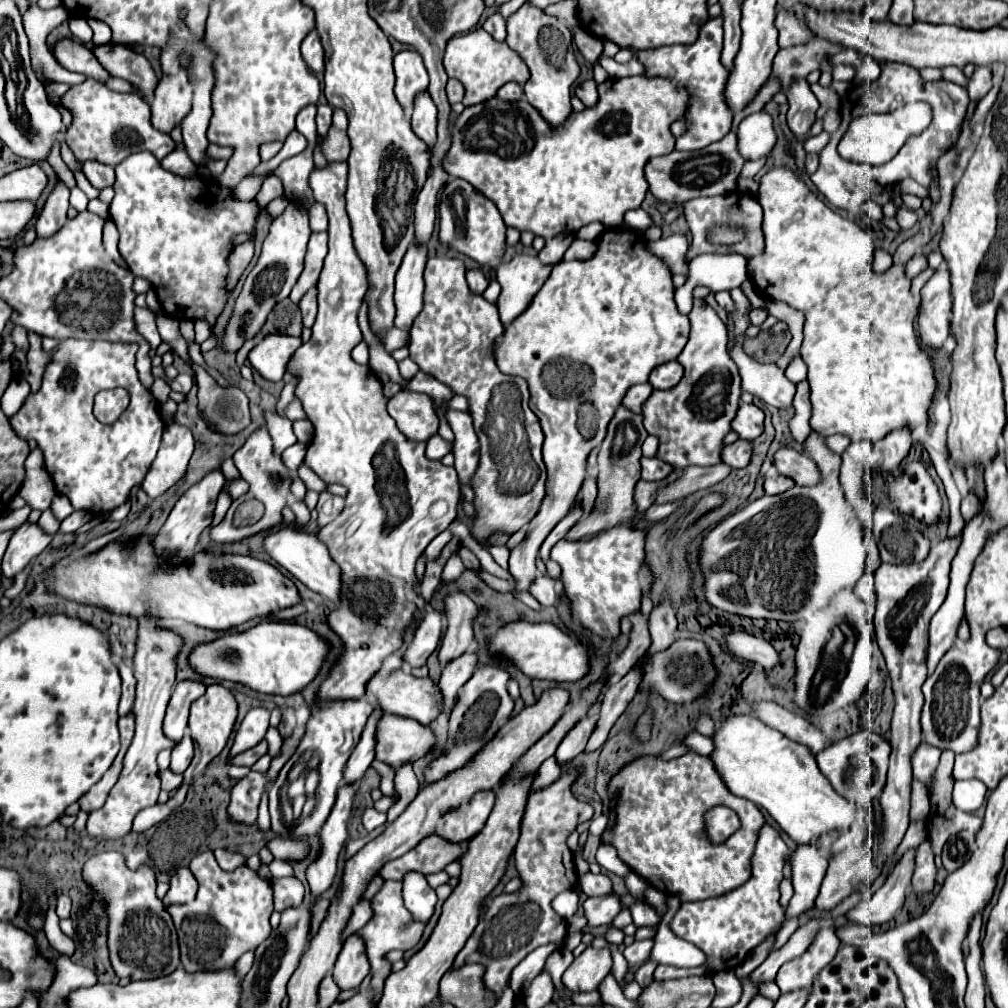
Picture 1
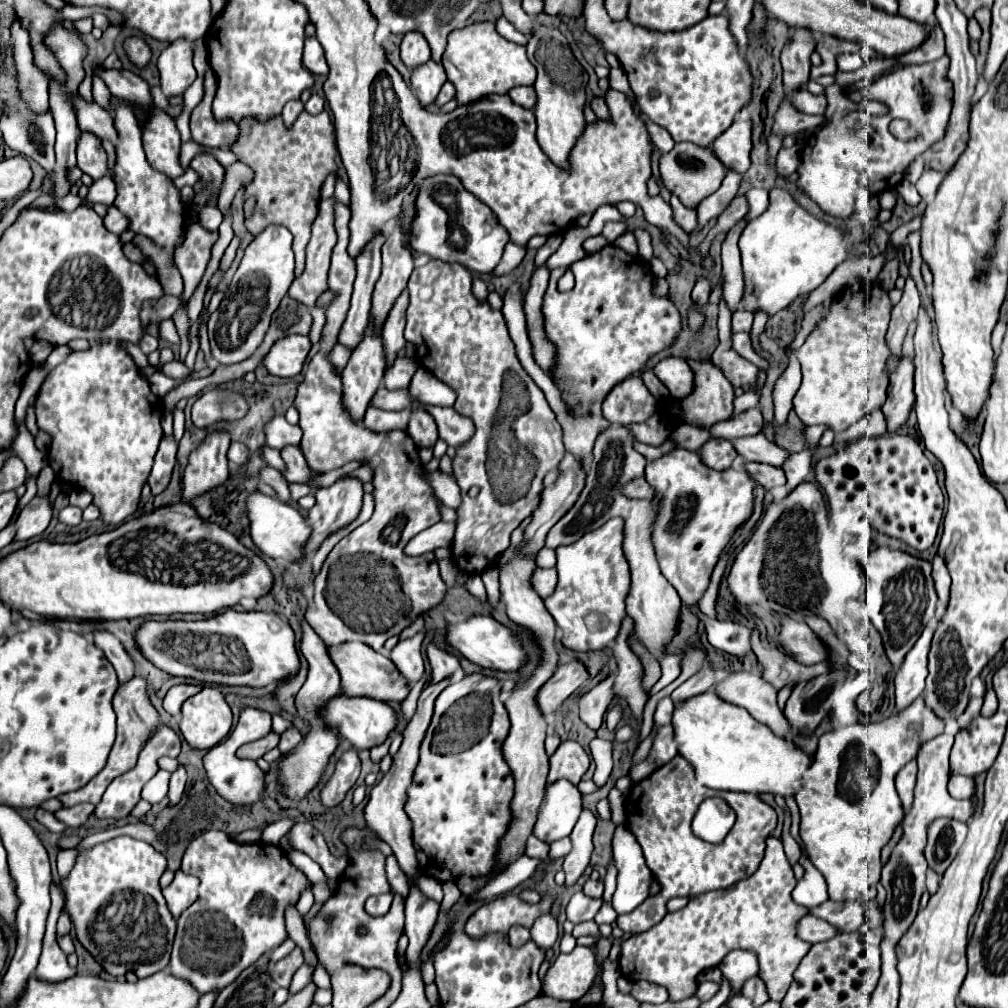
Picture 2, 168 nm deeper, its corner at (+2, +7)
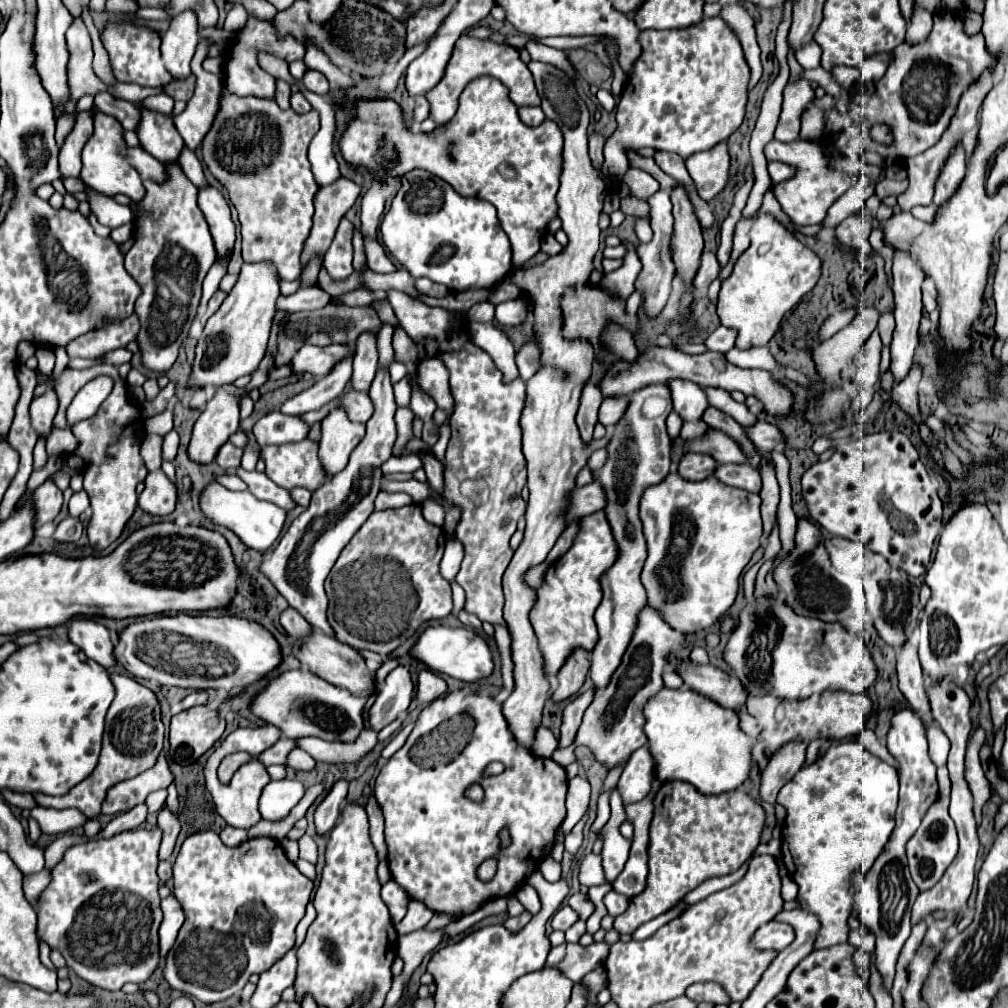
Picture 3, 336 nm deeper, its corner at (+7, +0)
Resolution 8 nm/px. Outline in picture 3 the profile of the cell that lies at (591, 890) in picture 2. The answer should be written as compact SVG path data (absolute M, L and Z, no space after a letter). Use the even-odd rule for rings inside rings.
M574 893L568 897L568 905L580 915L580 919L588 919L594 913L594 903L584 893Z

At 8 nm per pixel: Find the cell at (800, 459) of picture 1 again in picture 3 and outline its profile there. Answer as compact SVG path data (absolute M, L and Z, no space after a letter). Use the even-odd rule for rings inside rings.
M710 431L694 441L686 441L686 451L708 453L718 463L748 463L748 455L740 443L722 431Z

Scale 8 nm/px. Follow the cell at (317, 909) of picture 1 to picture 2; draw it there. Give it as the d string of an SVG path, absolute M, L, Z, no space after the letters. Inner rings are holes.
M295 948L287 958L279 960L279 962L273 966L273 970L271 970L271 978L273 978L273 982L275 982L277 986L287 988L287 986L291 984L291 978L293 978L293 974L295 974L295 970L297 970L301 964L303 964L301 950Z

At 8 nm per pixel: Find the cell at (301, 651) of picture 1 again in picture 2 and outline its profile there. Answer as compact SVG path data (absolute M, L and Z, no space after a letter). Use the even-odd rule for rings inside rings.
M227 608L225 612L221 612L213 618L205 618L205 620L197 620L197 622L149 620L137 628L135 642L141 650L141 654L149 662L153 662L159 670L163 670L171 676L193 678L203 684L269 686L269 684L277 684L279 680L285 680L299 672L299 654L297 654L297 648L293 642L293 630L285 618L281 618L273 612L237 612L233 608Z

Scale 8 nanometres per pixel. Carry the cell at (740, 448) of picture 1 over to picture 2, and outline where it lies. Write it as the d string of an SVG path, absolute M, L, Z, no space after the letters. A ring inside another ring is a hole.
M713 438L701 446L701 460L715 470L725 470L733 464L737 452L729 440Z

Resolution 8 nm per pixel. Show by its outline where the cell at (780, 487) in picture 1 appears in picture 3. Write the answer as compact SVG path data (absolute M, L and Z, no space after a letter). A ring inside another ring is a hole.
M750 463L744 465L718 465L714 471L714 477L718 477L722 483L750 491L750 493L760 493L762 489L762 477L758 469Z

